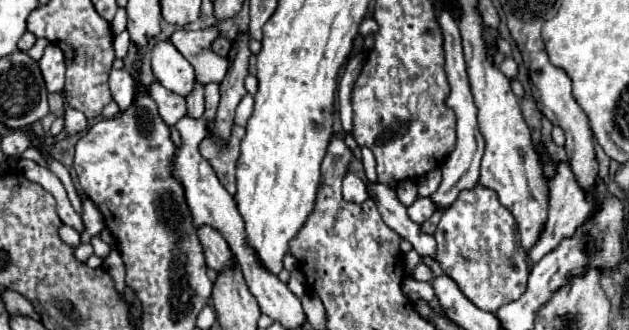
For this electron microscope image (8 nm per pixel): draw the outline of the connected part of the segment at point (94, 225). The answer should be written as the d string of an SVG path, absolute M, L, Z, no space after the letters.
M88 199L84 201L84 215L82 215L84 223L86 223L86 231L80 235L82 243L88 243L92 235L98 235L104 229L104 219L100 215L100 211L96 209L96 205Z

